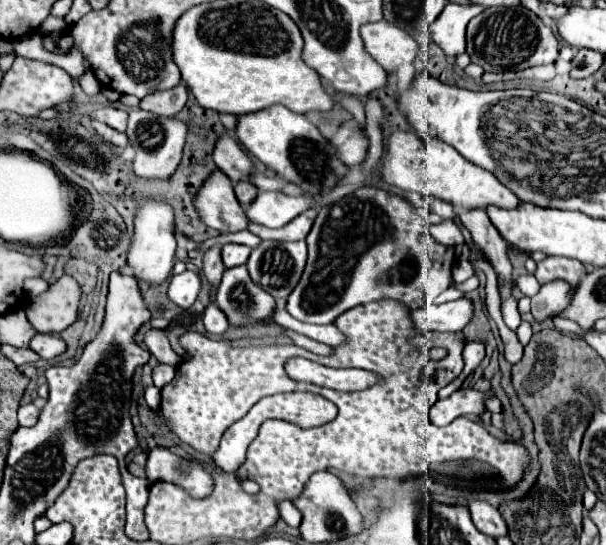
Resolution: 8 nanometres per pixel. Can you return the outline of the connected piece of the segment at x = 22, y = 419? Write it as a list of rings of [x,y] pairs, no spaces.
[[[33,403],[21,405],[19,407],[19,425],[21,427],[33,427],[37,423],[37,419],[39,419],[39,413],[41,411]]]

